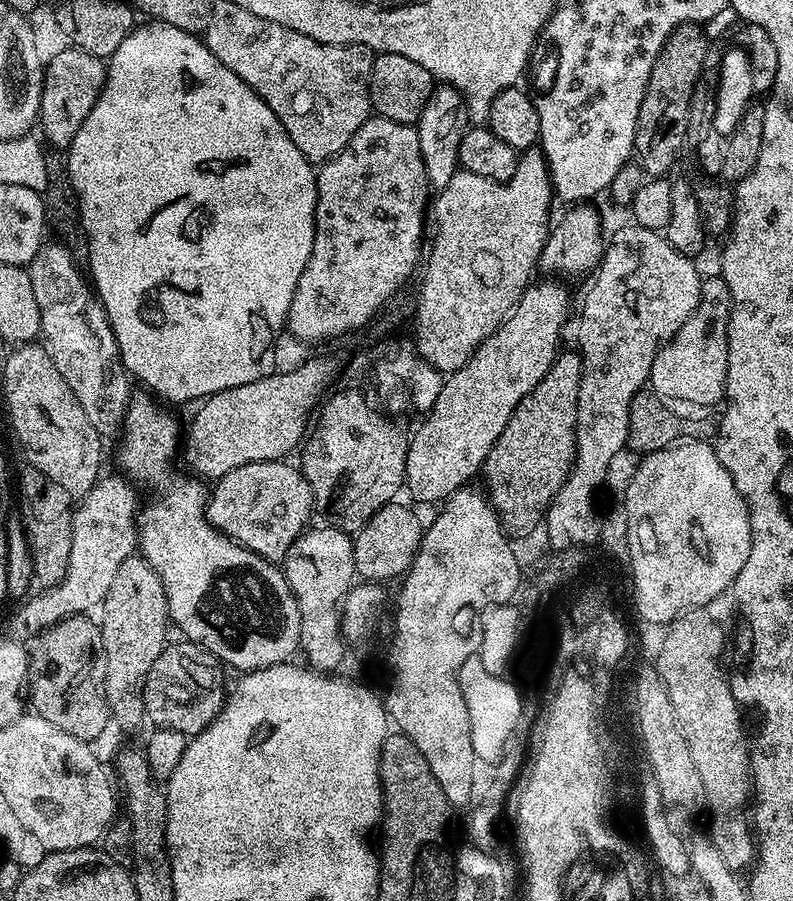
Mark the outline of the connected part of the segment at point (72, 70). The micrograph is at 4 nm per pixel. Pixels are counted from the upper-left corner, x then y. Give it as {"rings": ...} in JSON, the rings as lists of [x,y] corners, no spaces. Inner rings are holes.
{"rings":[[[67,46],[52,57],[47,57],[44,64],[44,81],[42,82],[42,98],[38,128],[56,148],[67,150],[74,142],[74,134],[82,130],[82,122],[86,122],[86,114],[94,110],[104,82],[108,79],[108,69],[101,57],[83,52],[81,48]]]}

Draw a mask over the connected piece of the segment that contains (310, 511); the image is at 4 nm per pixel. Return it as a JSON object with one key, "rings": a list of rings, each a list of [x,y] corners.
{"rings":[[[267,460],[266,462],[250,462],[246,466],[238,466],[238,470],[230,470],[221,480],[211,485],[210,495],[206,500],[206,511],[209,522],[234,542],[254,550],[262,558],[273,562],[283,561],[292,543],[309,527],[311,516],[314,516],[312,487],[308,479],[295,463],[284,460]]]}

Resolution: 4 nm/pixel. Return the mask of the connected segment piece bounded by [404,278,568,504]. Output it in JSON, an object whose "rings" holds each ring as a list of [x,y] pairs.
{"rings":[[[540,278],[535,282],[529,283],[528,289],[526,289],[520,296],[520,301],[517,302],[516,307],[513,308],[511,314],[503,320],[498,326],[498,330],[494,330],[494,334],[490,334],[490,338],[486,338],[478,346],[478,350],[474,350],[474,354],[462,367],[456,372],[451,373],[441,383],[440,393],[438,398],[434,402],[434,406],[423,417],[424,420],[416,428],[416,433],[410,436],[408,440],[408,453],[406,454],[406,470],[404,471],[404,483],[407,491],[412,491],[414,495],[420,500],[425,500],[426,503],[432,504],[437,502],[443,502],[448,499],[460,488],[465,487],[469,483],[468,480],[472,475],[479,473],[484,467],[484,460],[490,454],[490,450],[494,446],[494,442],[498,442],[498,438],[502,434],[502,430],[506,430],[506,426],[510,422],[510,414],[514,414],[514,410],[518,406],[518,402],[522,402],[522,398],[526,394],[530,394],[530,390],[534,390],[534,386],[538,386],[538,382],[542,378],[546,378],[546,374],[550,370],[550,366],[555,362],[558,355],[558,347],[556,343],[560,340],[560,331],[564,328],[564,323],[568,320],[568,292],[563,288],[561,281],[556,278]]]}

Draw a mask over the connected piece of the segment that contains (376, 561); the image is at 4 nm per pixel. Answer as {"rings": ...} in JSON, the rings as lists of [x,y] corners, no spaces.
{"rings":[[[401,502],[384,504],[366,526],[362,526],[355,533],[352,545],[354,546],[354,562],[356,563],[356,574],[364,582],[385,582],[403,577],[408,567],[414,562],[416,551],[420,549],[422,539],[422,523],[416,517],[412,508],[407,508]]]}

